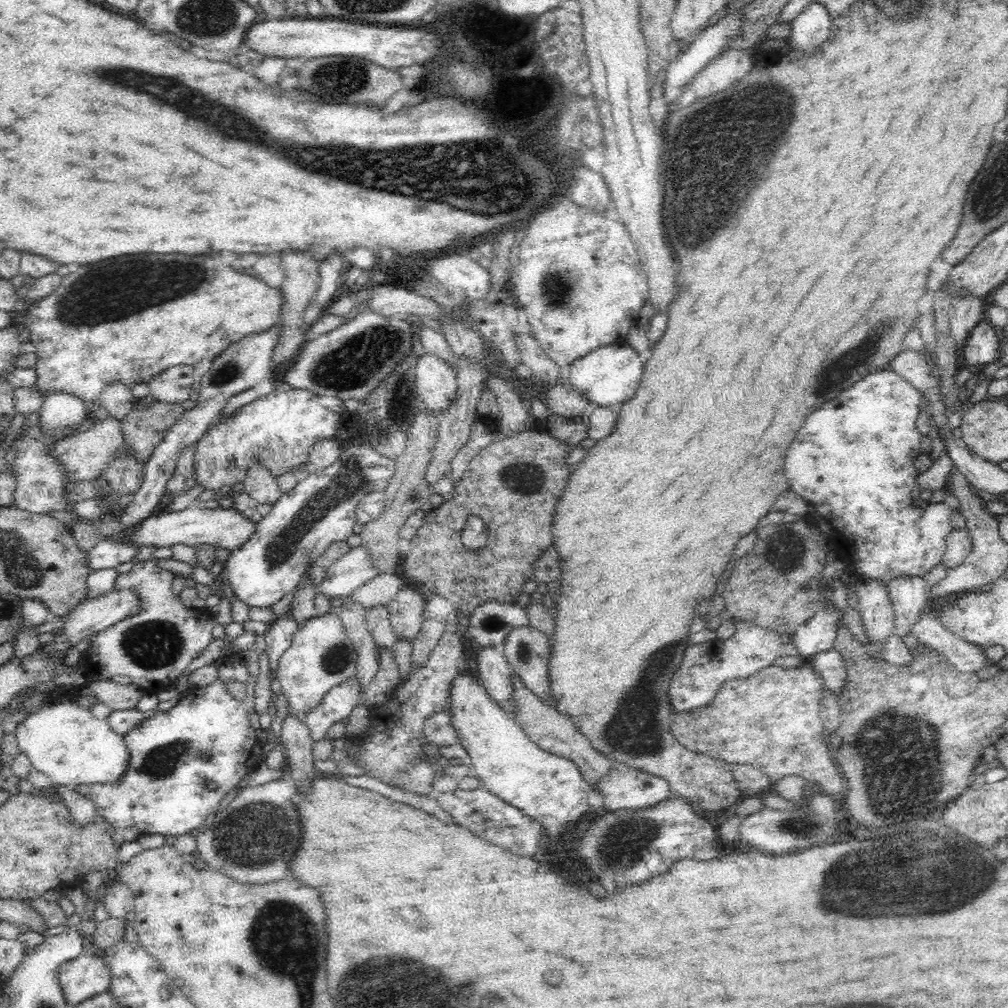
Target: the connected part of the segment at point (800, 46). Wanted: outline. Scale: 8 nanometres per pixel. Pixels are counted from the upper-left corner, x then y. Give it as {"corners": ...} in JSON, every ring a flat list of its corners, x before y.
{"corners":[[811,2,797,18,789,22,791,31,786,38,786,48,803,54,818,50,818,46,822,46,829,36,831,20,824,5]]}

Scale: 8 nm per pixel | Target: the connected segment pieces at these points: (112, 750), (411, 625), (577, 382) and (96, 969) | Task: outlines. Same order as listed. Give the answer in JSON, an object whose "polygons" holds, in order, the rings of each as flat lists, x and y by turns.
{"polygons":[[[76,701,43,705,15,728,14,736,34,770,50,776,54,785,112,784,125,773,128,764,129,752,123,735,111,730,106,719,95,718]],[[405,584,388,604,390,622,396,638,411,642,420,632,422,612,425,608,425,594,410,584]],[[609,344,598,347,582,358,574,361,566,369,565,379,590,402,600,406,625,403,630,400,640,384,644,362,639,354,628,344]],[[87,952,62,964,57,972,60,988,71,1006,109,990,110,967,98,952]]]}

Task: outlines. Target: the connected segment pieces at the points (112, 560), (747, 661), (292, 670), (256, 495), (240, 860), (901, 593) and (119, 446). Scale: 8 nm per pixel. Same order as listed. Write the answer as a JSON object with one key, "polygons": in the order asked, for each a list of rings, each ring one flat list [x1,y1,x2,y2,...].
{"polygons":[[[102,538,88,551,86,563,90,571,116,569,121,564,134,561,138,548,125,538]],[[736,620,734,623,736,631,729,639,702,642,698,645,688,645,686,648,684,660,674,672,668,688,668,699,676,714,708,705,722,683,736,678,748,678,773,665,774,660,781,656,783,644,780,633,742,620]],[[333,612,324,613,319,617,312,617,305,621,300,628,293,634,290,648,280,657,277,666,276,677,280,682,283,694,287,700,289,711,303,719,311,708,322,702,323,696,341,682,348,680,357,673,358,653,356,647,345,633,340,617]],[[258,459,246,468,246,479,243,483,244,492,258,504,276,503,282,496,278,488,277,478]],[[288,771,278,780,240,789,225,809,216,812,213,823,195,836,196,857,242,884,280,880,288,874,286,866,301,842,301,820,294,801,296,791]],[[896,576,887,584,893,604,894,633,904,638,912,632,912,624,920,618,922,610,929,606,928,589,922,576]],[[107,417,105,420,96,421,94,425,84,433,76,433,68,436,62,442,58,442,52,450,52,455,60,461,60,465,67,472,68,481,95,481,101,477,106,466,110,464,110,460,114,460,118,454,129,454,131,458,134,455,126,449,126,441,122,435,122,424,118,419]]]}

